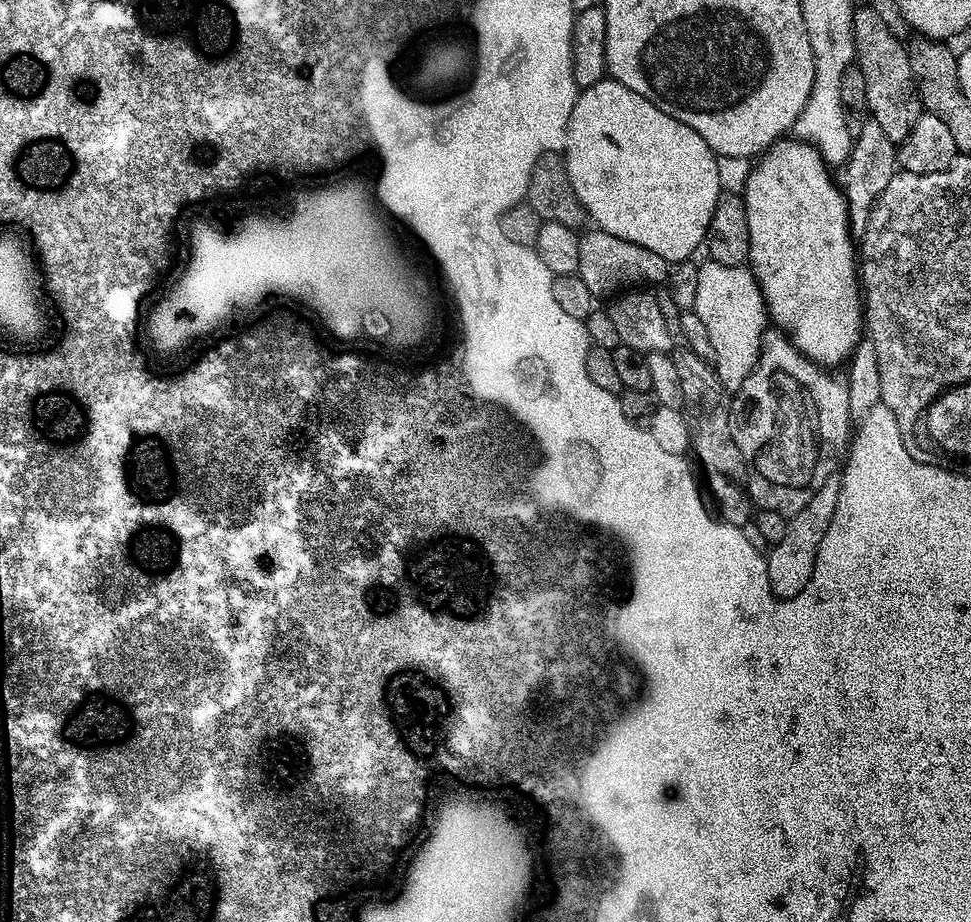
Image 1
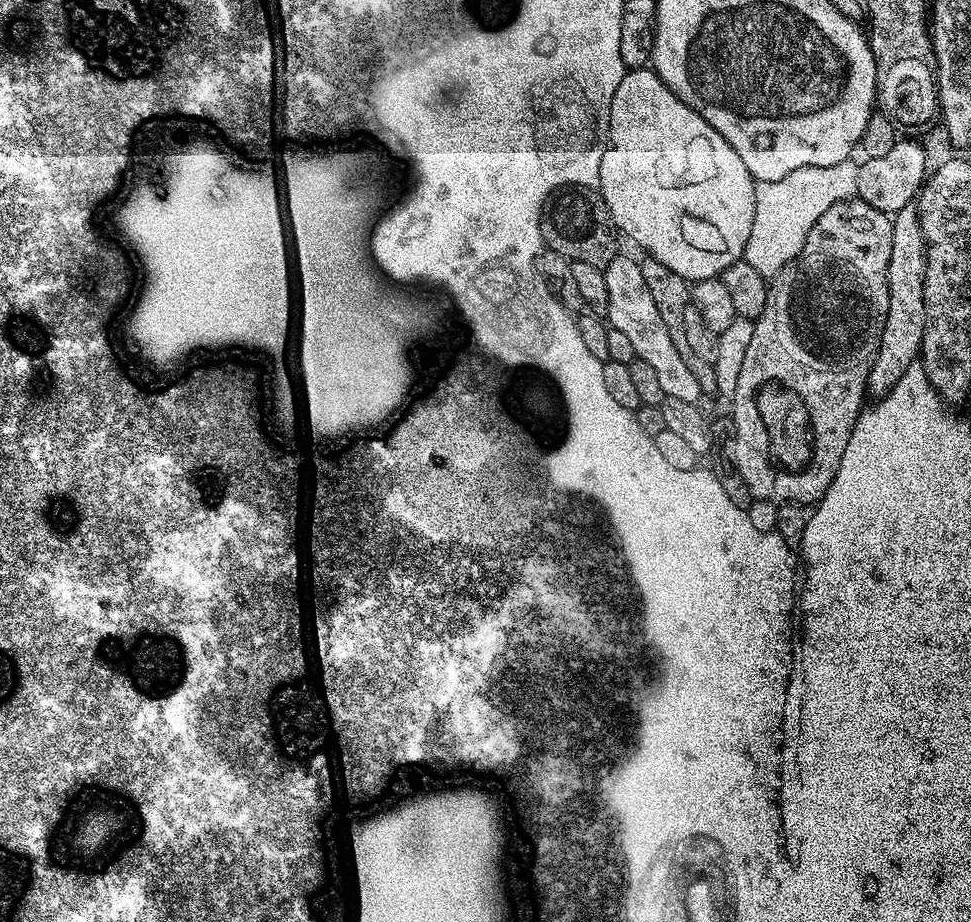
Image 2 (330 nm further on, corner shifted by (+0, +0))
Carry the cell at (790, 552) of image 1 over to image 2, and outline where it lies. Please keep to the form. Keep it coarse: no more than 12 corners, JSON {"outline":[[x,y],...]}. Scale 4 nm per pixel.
{"outline":[[915,203],[892,216],[890,306],[868,392],[917,363],[928,247]]}

